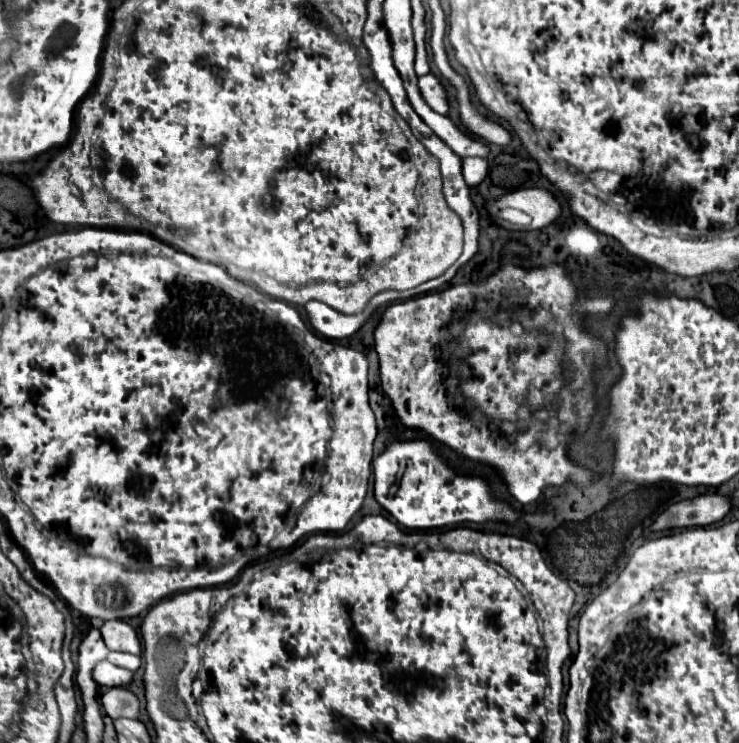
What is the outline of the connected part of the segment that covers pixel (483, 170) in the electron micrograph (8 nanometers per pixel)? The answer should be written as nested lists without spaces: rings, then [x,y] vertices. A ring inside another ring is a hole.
[[[465,157],[463,159],[463,179],[469,187],[479,185],[487,177],[487,161],[481,157]]]

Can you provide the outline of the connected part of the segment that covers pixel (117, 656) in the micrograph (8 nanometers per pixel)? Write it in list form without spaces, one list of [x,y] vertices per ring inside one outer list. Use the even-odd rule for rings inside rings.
[[[109,653],[107,657],[113,665],[119,665],[123,669],[129,669],[129,671],[137,671],[141,667],[141,657],[137,655],[131,655],[131,653]]]

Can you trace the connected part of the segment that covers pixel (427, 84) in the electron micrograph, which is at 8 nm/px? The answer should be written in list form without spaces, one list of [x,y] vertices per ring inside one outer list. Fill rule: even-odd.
[[[425,75],[425,77],[419,77],[419,93],[423,95],[425,103],[437,111],[437,113],[443,113],[447,115],[449,107],[447,107],[447,99],[445,99],[445,89],[441,87],[439,79],[435,75]]]

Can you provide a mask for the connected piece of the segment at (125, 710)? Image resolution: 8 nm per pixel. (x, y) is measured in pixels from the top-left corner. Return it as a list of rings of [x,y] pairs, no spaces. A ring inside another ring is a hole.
[[[111,687],[107,693],[103,693],[101,705],[111,719],[119,719],[119,717],[135,719],[139,715],[137,697],[125,687]]]

